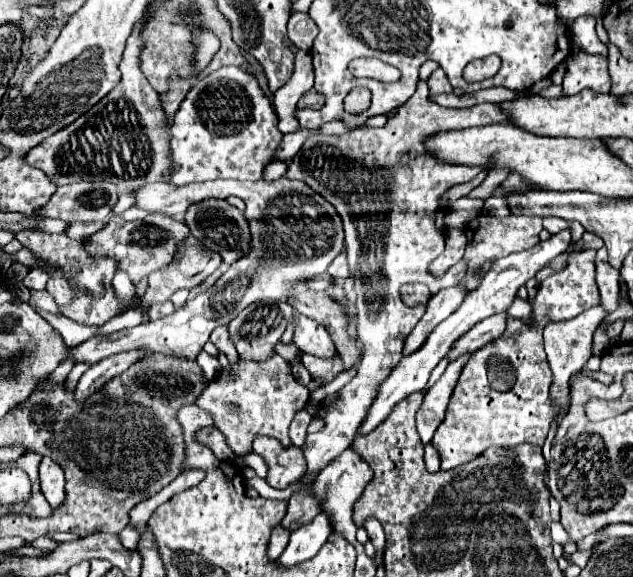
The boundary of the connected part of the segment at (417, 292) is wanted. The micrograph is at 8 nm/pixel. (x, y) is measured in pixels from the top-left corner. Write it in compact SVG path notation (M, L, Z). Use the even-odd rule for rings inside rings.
M407 284L403 286L403 302L419 304L429 300L429 288L425 284Z

